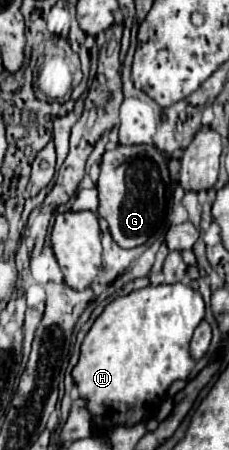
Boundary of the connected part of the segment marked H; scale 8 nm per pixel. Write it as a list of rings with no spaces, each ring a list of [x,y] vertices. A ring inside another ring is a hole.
[[[182,282],[146,286],[142,290],[134,290],[128,296],[116,298],[104,308],[104,312],[96,318],[90,332],[86,334],[80,348],[80,360],[72,370],[78,392],[82,398],[86,398],[88,410],[92,412],[94,434],[100,434],[100,430],[112,424],[130,426],[140,420],[148,420],[156,414],[158,406],[166,396],[168,386],[174,380],[186,380],[196,364],[188,352],[188,344],[196,326],[202,320],[204,320],[204,300],[200,292]]]

